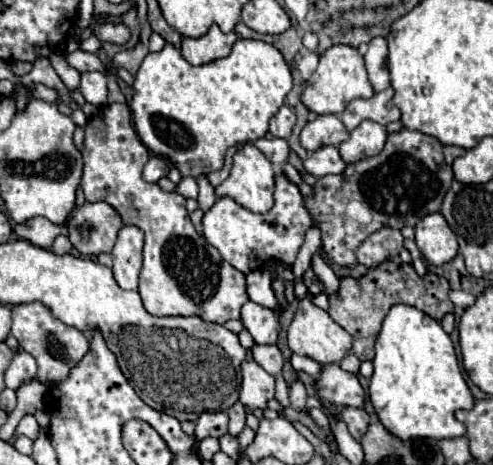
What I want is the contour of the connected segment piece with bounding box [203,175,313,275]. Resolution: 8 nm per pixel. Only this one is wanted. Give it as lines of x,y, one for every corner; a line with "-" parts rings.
285,175
275,177
275,205
271,211
257,215
235,203
231,197
221,197
203,217
203,237
221,253
221,257
231,263
241,273
251,273
261,269
265,261
279,259
285,265
293,265
295,257
303,245
305,231
313,225
311,215
303,207
303,197

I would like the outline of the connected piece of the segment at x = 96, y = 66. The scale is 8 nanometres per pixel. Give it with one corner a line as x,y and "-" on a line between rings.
73,51
73,53
65,53
65,61
75,67
79,73
85,73
85,71
101,71
105,73
105,65
101,63
101,59
95,55
95,53
87,53
87,51

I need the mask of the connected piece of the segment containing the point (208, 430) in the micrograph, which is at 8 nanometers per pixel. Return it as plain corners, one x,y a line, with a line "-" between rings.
203,413
197,419
195,437
201,441
205,437
223,437
227,433
229,417
225,413

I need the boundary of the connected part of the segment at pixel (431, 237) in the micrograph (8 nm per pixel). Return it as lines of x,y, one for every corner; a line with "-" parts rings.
441,213
425,215
415,225
415,243
431,265
445,265
457,255
457,237

